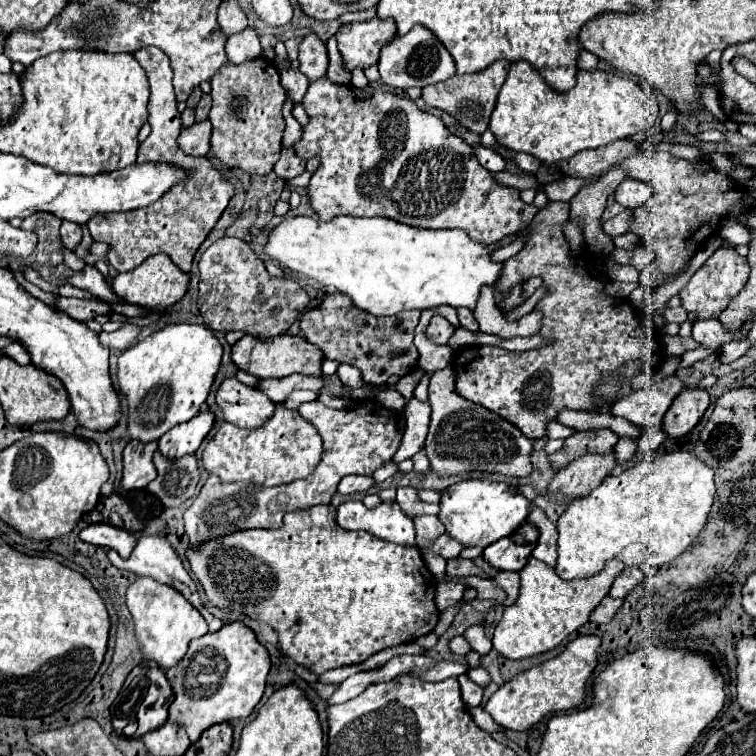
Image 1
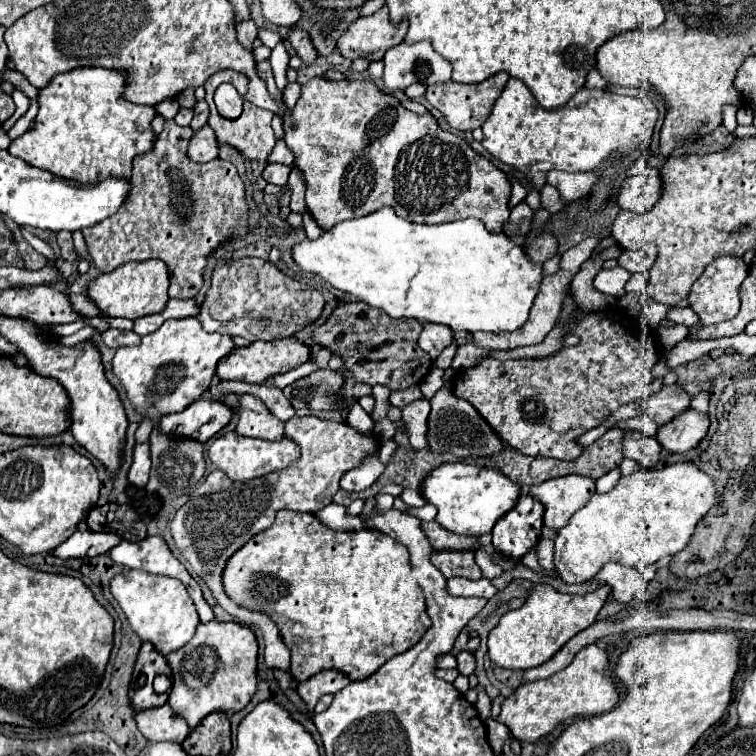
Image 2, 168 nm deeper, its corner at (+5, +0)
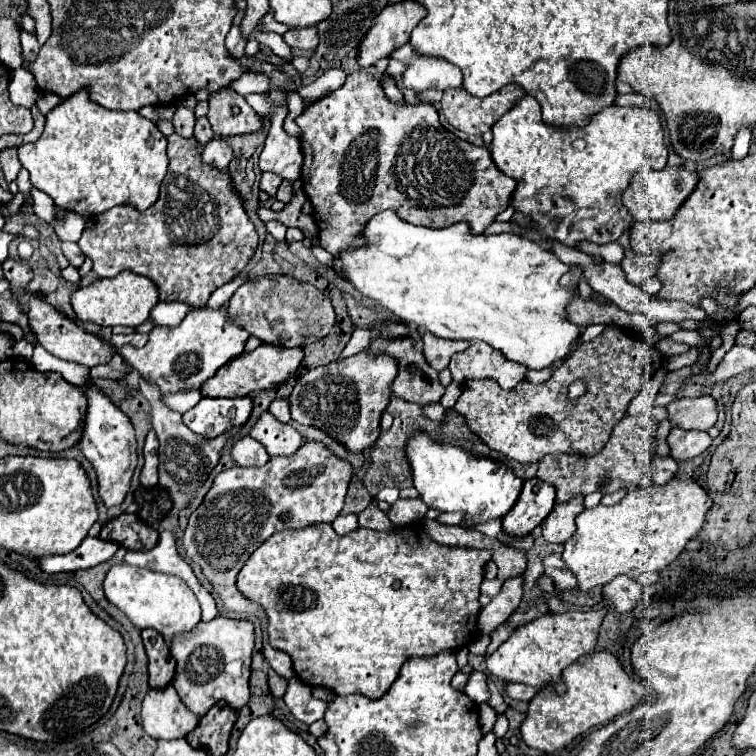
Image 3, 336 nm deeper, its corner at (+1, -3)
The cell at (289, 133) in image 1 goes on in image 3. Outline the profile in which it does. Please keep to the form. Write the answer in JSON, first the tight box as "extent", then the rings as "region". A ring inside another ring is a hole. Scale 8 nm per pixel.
{"extent":[259,10,289,36],"region":[[[269,10],[269,12],[267,12],[267,16],[263,16],[259,30],[261,30],[261,32],[277,32],[277,34],[281,34],[281,36],[283,36],[283,34],[285,34],[289,28],[287,28],[285,24],[279,24],[277,20],[273,20],[271,10]]]}

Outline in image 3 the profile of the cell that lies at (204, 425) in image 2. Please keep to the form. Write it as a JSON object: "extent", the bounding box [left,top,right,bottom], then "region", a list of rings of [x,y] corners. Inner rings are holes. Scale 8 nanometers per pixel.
{"extent":[183,398,253,438],"region":[[[203,398],[183,414],[183,424],[195,434],[215,438],[233,426],[243,426],[253,410],[253,398]]]}

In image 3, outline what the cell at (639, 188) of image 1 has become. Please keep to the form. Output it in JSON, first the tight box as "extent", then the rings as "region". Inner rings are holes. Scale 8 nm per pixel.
{"extent":[623,166,699,222],"region":[[[667,166],[659,172],[645,170],[631,178],[627,190],[623,192],[623,204],[631,212],[631,216],[639,222],[669,220],[671,216],[675,216],[675,210],[681,208],[681,204],[687,200],[687,196],[695,190],[697,182],[699,182],[699,174],[685,166],[673,166],[673,168]]]}

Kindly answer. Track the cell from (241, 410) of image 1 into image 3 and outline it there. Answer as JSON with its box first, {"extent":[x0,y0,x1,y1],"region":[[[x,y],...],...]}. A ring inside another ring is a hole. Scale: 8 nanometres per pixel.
{"extent":[251,412,303,456],"region":[[[265,412],[251,430],[251,438],[259,440],[269,456],[291,456],[303,446],[303,436],[289,424],[281,424]]]}

